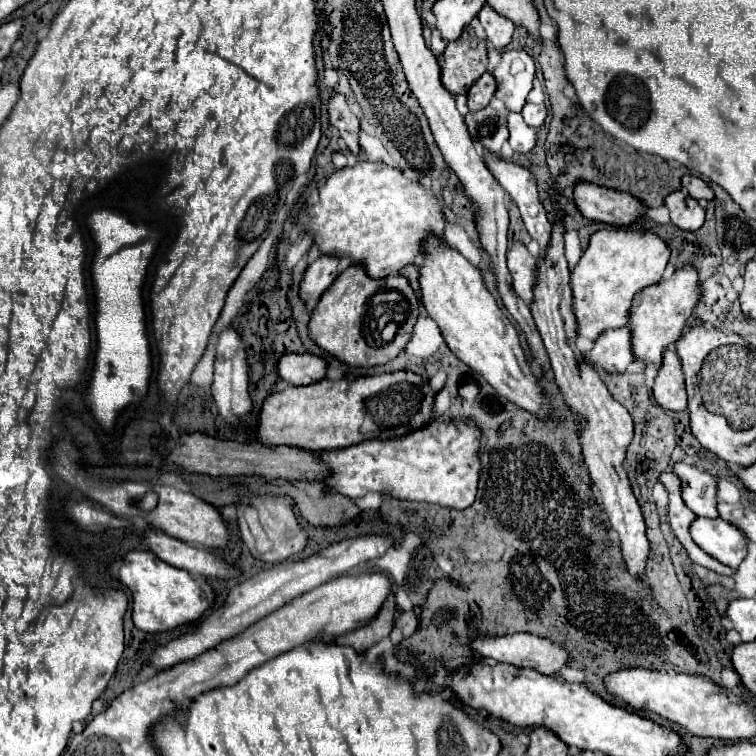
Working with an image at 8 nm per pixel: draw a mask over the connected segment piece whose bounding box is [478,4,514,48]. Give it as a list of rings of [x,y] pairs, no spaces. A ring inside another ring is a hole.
[[[488,4],[484,6],[484,10],[480,10],[478,14],[482,28],[486,30],[488,40],[496,46],[496,48],[504,48],[510,40],[512,40],[512,32],[514,32],[514,22],[508,22],[508,18],[496,14],[496,10],[492,10]]]

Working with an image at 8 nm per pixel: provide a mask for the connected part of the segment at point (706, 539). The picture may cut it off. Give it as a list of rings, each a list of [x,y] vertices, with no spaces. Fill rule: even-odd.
[[[696,518],[690,526],[692,540],[718,562],[738,568],[746,556],[746,538],[722,518]]]

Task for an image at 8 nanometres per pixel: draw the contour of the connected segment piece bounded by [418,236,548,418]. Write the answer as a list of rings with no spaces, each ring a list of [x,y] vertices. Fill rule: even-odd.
[[[442,238],[424,240],[420,264],[420,294],[430,318],[440,326],[448,348],[472,370],[482,374],[500,396],[516,402],[524,410],[546,418],[548,402],[542,396],[536,376],[524,358],[518,332],[498,308],[494,296],[486,290],[482,274]]]

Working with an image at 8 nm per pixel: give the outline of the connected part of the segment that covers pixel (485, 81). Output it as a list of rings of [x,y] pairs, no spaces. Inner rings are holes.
[[[482,74],[482,78],[480,80],[476,80],[472,86],[470,86],[470,90],[468,90],[468,108],[472,110],[472,112],[476,112],[476,110],[480,110],[480,108],[486,108],[488,106],[488,102],[490,102],[490,98],[492,98],[492,94],[494,94],[494,90],[496,90],[496,82],[494,82],[494,76],[492,74]]]

